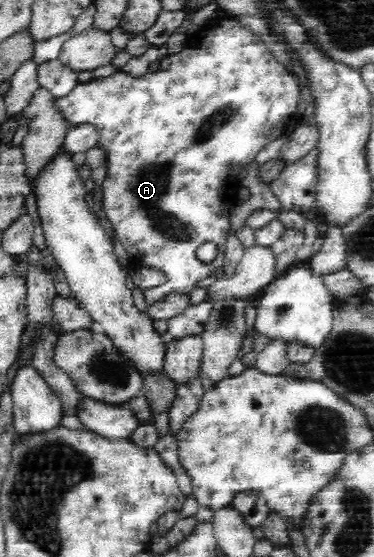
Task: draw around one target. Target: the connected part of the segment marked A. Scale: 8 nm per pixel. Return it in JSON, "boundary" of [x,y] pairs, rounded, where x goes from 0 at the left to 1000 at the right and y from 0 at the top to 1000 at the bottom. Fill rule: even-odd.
{"boundary":[[[586,29],[580,34],[559,38],[553,45],[524,52],[513,63],[513,75],[487,93],[452,102],[455,118],[449,122],[428,122],[417,129],[396,129],[385,136],[356,136],[321,126],[289,140],[251,140],[227,149],[211,147],[182,176],[160,181],[147,180],[152,194],[166,205],[168,219],[176,219],[187,228],[230,221],[249,223],[265,237],[259,264],[273,266],[283,278],[283,320],[273,330],[273,373],[278,373],[283,391],[294,395],[321,438],[337,447],[353,478],[369,476],[420,485],[441,499],[439,508],[382,521],[396,551],[433,539],[433,533],[452,524],[508,526],[527,504],[561,496],[572,485],[594,478],[602,445],[607,443],[604,434],[620,418],[612,397],[615,382],[631,359],[639,357],[639,339],[647,336],[642,330],[644,312],[663,294],[684,289],[690,273],[711,259],[754,241],[770,239],[773,228],[786,223],[810,180],[810,167],[802,162],[805,151],[791,136],[770,126],[770,118],[759,111],[749,111],[727,101],[706,68],[695,61],[684,61],[679,54],[668,54],[658,43],[647,43],[636,29]],[[545,434],[572,434],[580,442],[583,456],[564,472],[543,472],[524,461],[524,445]]]}

